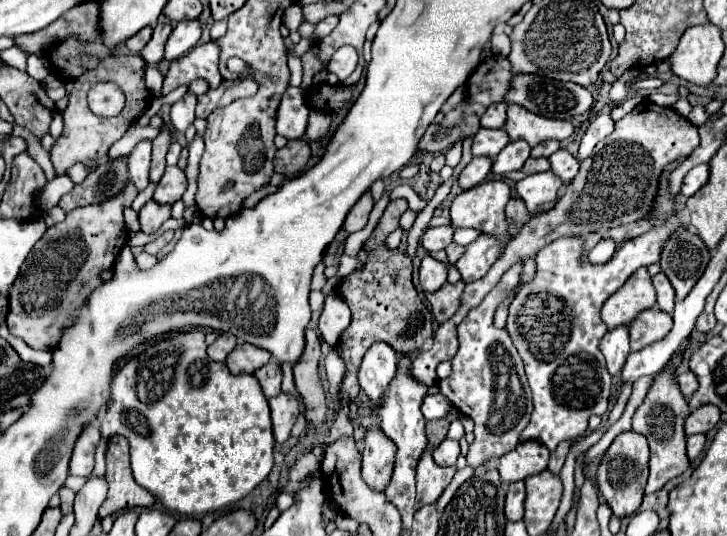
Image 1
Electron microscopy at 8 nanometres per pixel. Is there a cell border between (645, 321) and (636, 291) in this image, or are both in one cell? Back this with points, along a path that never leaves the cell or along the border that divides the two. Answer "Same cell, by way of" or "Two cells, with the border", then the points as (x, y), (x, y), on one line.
Two cells, with the border (629, 326), (634, 321), (634, 318), (636, 318), (636, 316), (640, 312), (643, 312), (648, 308), (653, 308), (656, 306)

